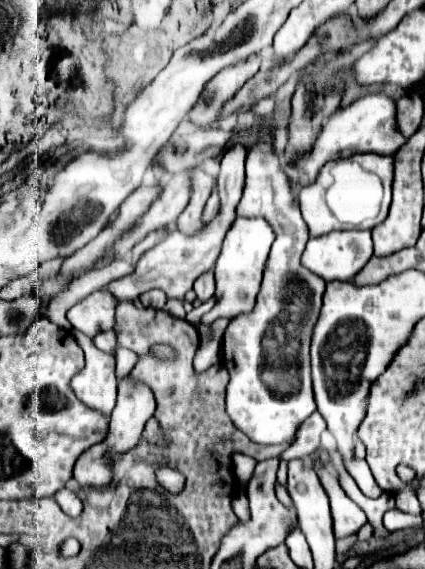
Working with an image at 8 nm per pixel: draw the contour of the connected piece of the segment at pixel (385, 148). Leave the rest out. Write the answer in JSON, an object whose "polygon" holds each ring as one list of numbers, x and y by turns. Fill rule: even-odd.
{"polygon":[[372,92,356,102,340,108,322,128,318,140,314,142,310,154,302,160,300,166,284,166,284,172,290,178,298,178,302,182,314,182,318,170,336,158,352,156,360,152,374,152,374,154,394,154,402,144,406,144,406,136,398,128,396,120,396,102,386,92]]}

